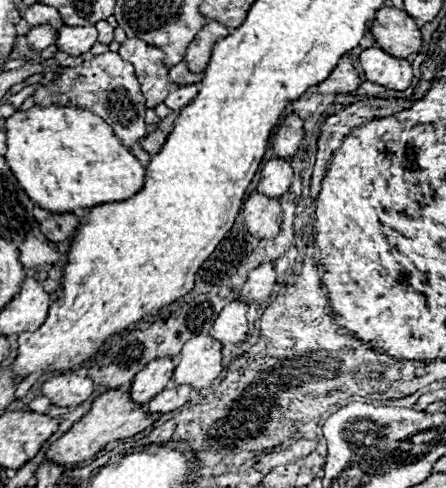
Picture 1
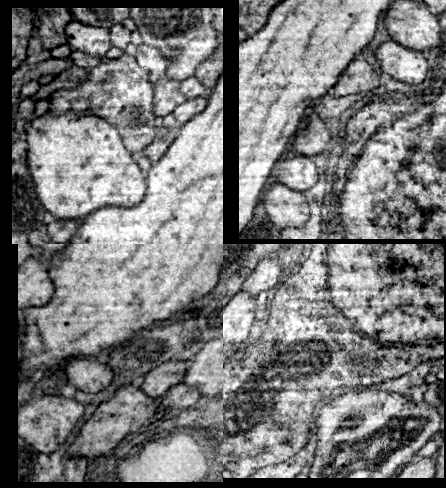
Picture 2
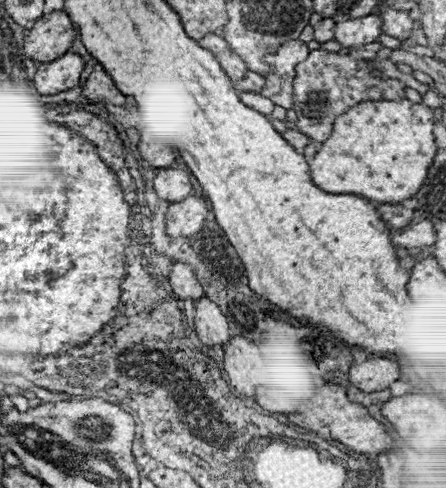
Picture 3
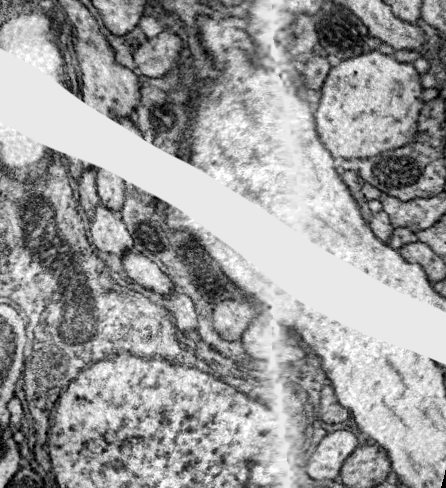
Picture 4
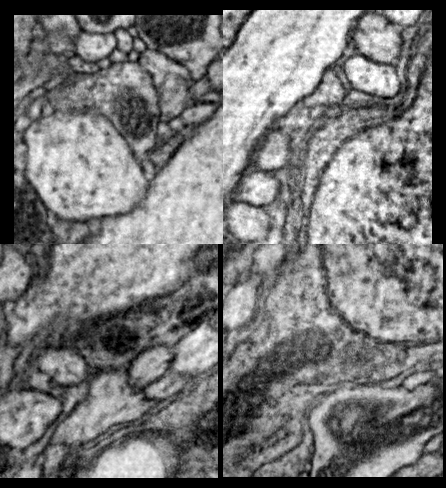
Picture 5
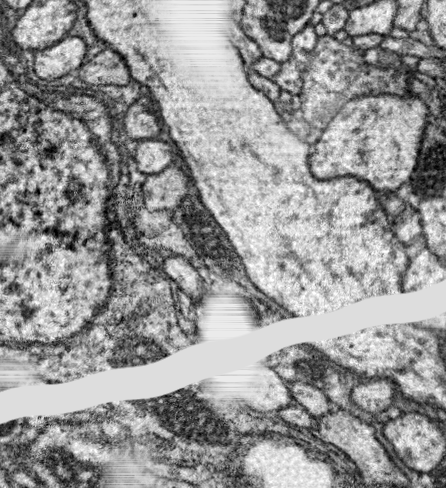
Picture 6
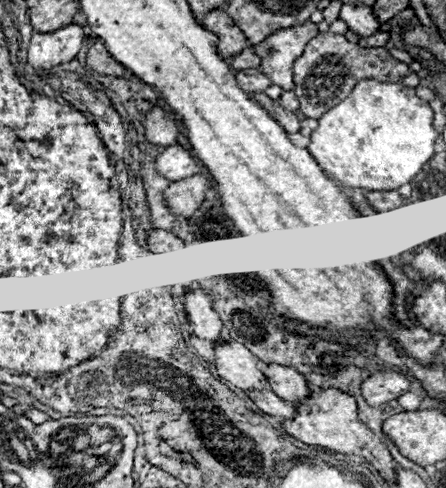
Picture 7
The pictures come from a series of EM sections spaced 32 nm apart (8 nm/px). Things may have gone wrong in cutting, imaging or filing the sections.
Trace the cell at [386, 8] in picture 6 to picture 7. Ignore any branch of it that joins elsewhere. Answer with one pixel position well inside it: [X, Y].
[359, 19]

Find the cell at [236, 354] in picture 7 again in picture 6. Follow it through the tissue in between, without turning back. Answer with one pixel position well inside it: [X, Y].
[265, 393]

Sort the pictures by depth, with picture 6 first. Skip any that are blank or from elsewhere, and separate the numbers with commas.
6, 2, 3, 1, 5, 4, 7

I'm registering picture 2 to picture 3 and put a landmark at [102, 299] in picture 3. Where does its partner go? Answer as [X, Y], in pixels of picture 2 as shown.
[343, 286]

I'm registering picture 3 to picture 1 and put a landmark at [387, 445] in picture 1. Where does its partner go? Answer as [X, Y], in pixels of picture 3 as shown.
[66, 440]

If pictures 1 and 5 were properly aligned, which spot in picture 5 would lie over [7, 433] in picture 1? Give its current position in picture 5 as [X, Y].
[12, 413]

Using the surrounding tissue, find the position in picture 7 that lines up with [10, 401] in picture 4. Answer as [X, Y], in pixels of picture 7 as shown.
[41, 422]

